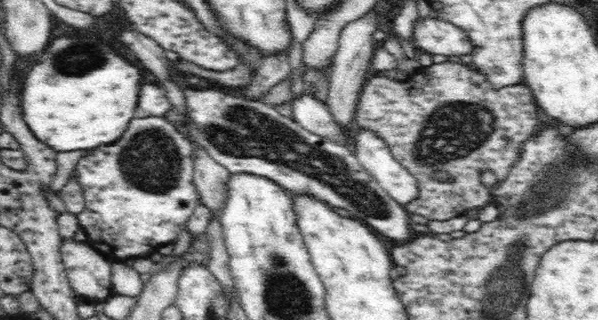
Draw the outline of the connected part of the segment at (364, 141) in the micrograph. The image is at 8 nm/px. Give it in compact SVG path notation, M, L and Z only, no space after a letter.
M356 127L355 133L357 137L354 137L354 146L351 150L372 178L378 181L378 184L402 206L416 200L418 194L417 179L393 157L386 141L381 140L375 136L374 132L369 132L364 128Z

